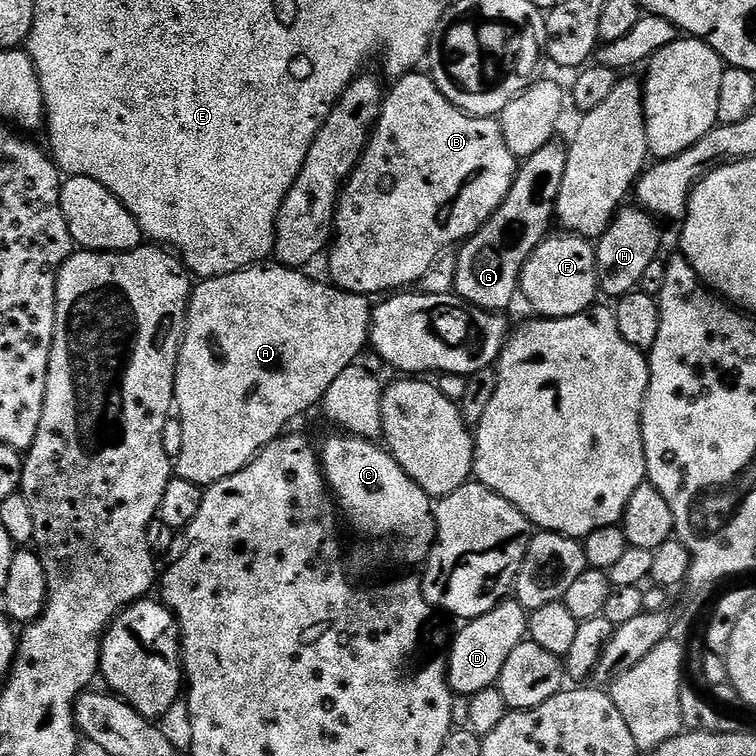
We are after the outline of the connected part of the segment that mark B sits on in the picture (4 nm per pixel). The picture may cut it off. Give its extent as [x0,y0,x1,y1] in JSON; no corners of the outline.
[327,70,518,298]

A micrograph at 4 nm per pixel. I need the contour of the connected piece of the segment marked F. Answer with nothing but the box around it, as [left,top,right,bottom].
[518,234,600,318]

